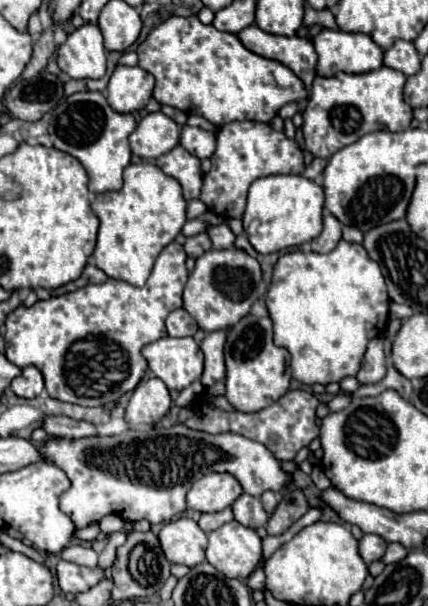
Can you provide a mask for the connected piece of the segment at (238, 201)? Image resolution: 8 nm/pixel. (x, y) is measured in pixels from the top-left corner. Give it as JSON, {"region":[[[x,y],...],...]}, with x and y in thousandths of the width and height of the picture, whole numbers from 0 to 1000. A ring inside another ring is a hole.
{"region":[[[547,200],[519,206],[514,219],[505,223],[505,249],[491,262],[495,279],[477,292],[467,332],[486,342],[486,348],[528,361],[565,358],[579,309],[593,295],[645,285],[692,289],[710,282],[710,259],[696,236],[673,229],[664,219],[640,216],[626,203],[593,203],[593,200]]]}

